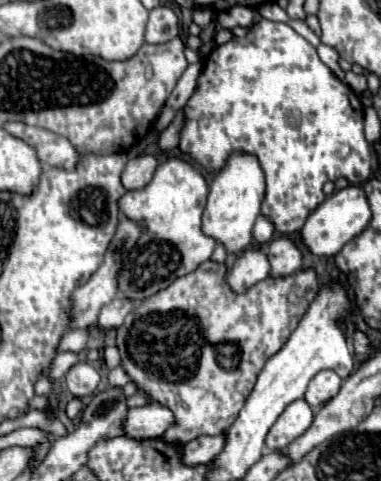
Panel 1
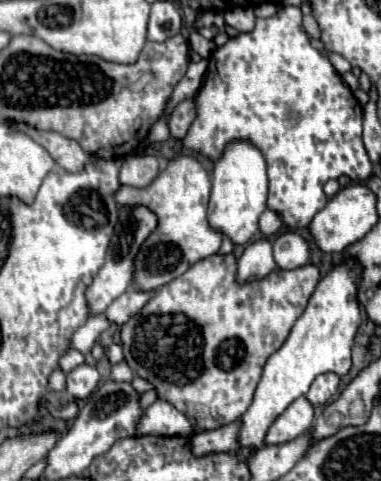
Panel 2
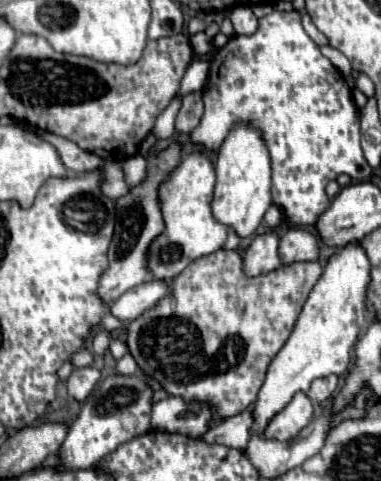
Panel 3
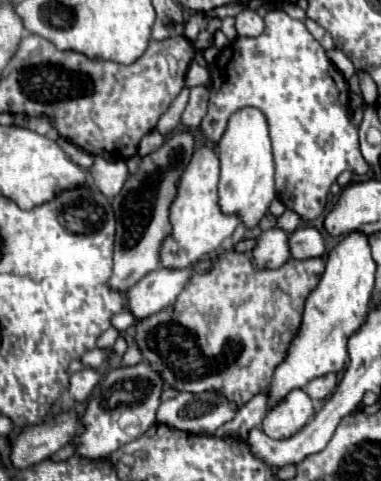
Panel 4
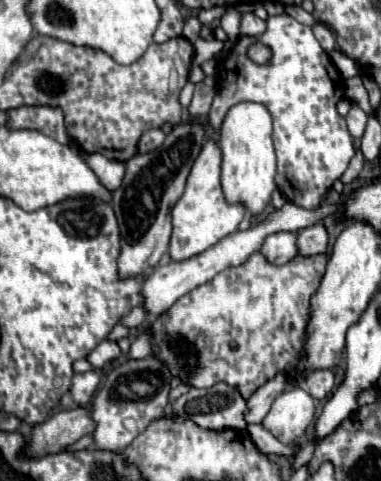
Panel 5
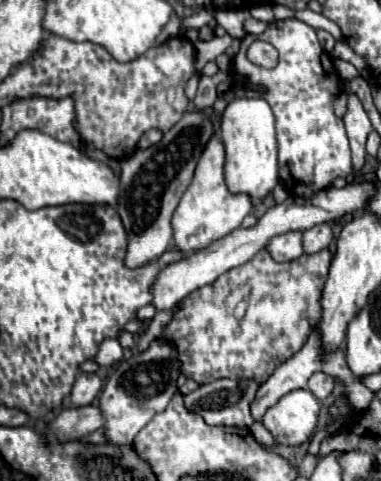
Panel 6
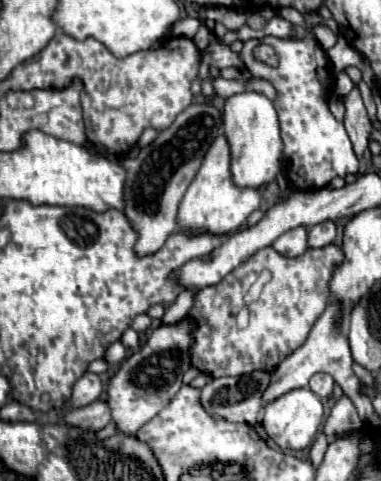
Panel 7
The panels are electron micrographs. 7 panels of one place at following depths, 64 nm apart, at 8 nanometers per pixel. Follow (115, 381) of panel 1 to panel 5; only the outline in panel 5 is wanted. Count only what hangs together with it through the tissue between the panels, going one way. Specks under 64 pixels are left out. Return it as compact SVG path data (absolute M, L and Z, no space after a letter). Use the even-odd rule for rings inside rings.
M144 332L144 334L140 334L140 336L132 342L130 352L128 352L128 358L140 360L140 358L146 358L146 356L150 354L150 336L148 336L148 334L150 334L150 332Z

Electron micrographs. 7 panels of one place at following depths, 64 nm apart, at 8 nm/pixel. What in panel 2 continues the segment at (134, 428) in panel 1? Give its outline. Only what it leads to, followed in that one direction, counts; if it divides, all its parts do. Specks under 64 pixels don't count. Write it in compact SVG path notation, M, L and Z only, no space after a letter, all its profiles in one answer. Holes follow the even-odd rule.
M156 400L136 422L136 436L178 436L192 434L190 422L172 404Z

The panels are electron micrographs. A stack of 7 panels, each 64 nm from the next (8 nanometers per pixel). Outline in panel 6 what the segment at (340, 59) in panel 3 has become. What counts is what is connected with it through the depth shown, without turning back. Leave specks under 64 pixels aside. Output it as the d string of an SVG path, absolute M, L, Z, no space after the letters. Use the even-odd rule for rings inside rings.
M334 58L334 66L336 66L338 74L340 74L344 80L352 80L352 78L358 76L358 70L356 70L350 62L344 62L344 60L340 60L340 58Z

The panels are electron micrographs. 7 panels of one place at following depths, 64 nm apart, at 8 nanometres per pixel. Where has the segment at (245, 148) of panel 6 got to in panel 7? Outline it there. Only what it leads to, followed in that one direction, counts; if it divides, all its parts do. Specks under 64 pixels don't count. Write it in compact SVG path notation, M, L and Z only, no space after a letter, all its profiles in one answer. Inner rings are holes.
M256 92L230 96L224 104L224 136L230 144L230 172L236 186L262 190L274 182L282 164L282 140L272 100Z

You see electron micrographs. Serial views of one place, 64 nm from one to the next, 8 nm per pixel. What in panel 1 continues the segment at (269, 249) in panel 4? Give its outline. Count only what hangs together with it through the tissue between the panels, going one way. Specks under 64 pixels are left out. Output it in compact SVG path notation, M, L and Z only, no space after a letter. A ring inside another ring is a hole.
M248 248L236 258L232 270L226 274L226 284L230 286L232 292L244 294L254 284L266 280L268 270L270 270L270 264L266 254L260 248Z

